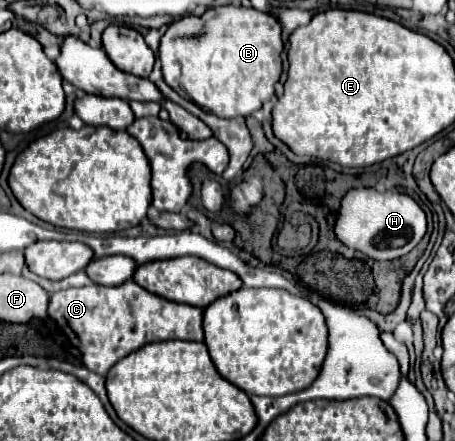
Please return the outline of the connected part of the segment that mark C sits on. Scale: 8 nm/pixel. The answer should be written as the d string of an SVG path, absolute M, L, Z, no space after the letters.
M133 279L117 287L87 285L57 291L49 297L49 317L59 323L69 341L81 351L89 371L105 375L119 359L137 351L145 343L165 339L203 341L203 309L167 301L155 293L147 293Z

